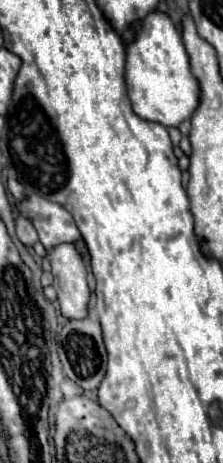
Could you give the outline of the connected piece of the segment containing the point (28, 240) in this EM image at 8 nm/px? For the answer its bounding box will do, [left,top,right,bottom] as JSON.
[16,216,38,246]

